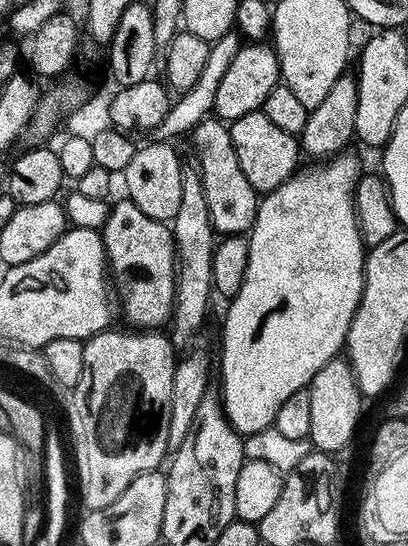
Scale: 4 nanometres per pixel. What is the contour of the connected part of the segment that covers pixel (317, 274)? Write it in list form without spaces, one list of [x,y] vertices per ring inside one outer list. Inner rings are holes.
[[[341,152],[319,164],[312,164],[309,170],[301,169],[291,178],[287,178],[278,189],[272,190],[259,199],[256,222],[253,224],[248,238],[246,276],[236,297],[227,303],[228,315],[224,318],[224,347],[220,350],[220,358],[218,354],[218,378],[220,374],[221,386],[219,389],[222,391],[224,411],[230,425],[241,436],[265,430],[268,426],[273,425],[278,416],[278,408],[282,408],[284,401],[288,397],[294,396],[294,392],[305,389],[314,375],[328,362],[333,361],[339,355],[336,354],[339,350],[341,353],[345,349],[348,329],[364,291],[364,259],[366,257],[366,247],[360,238],[360,229],[356,223],[356,209],[352,195],[356,190],[358,169],[356,170],[355,156],[348,153]]]

